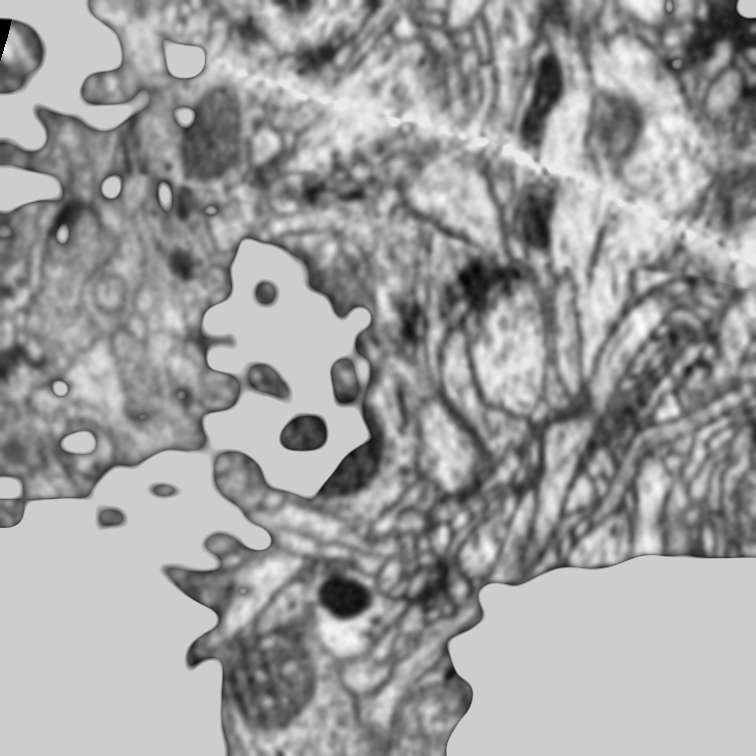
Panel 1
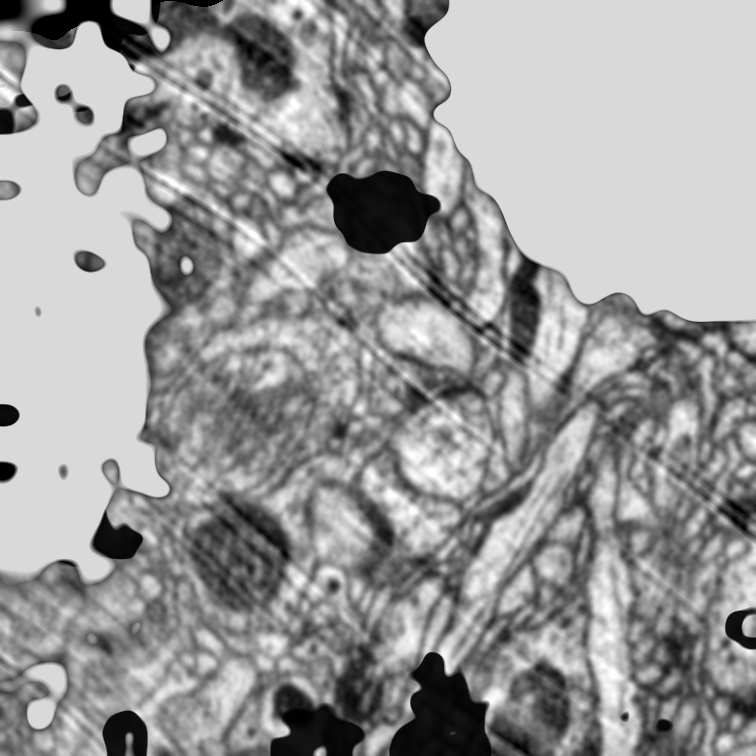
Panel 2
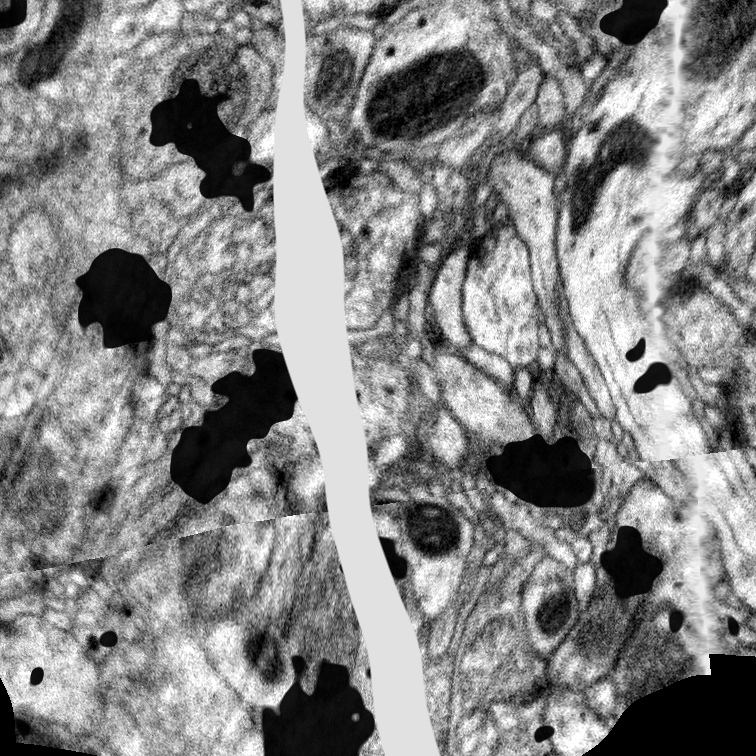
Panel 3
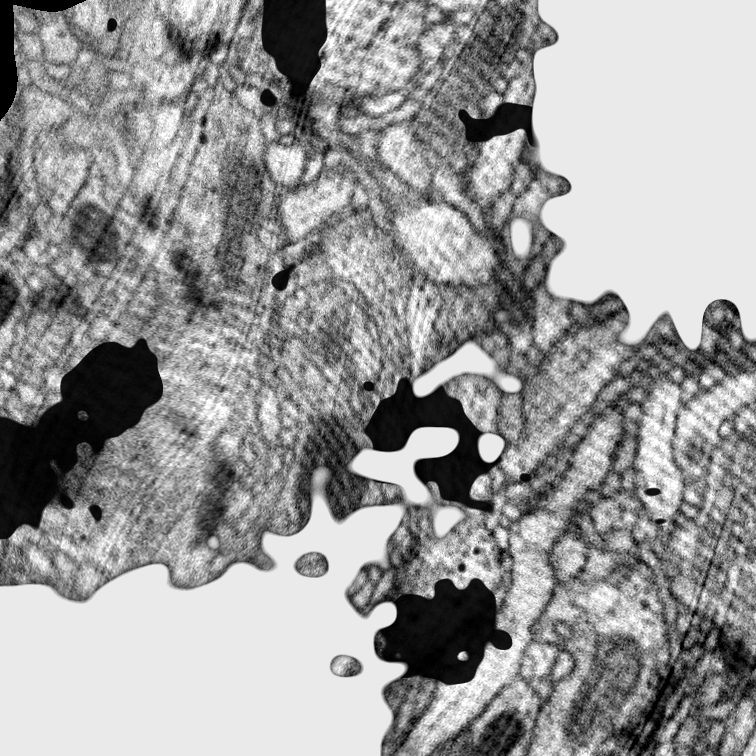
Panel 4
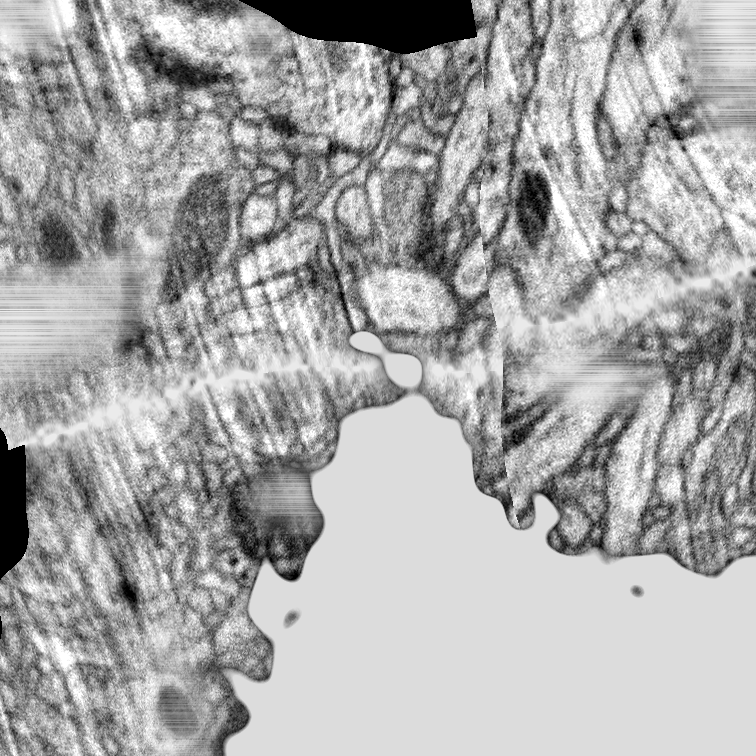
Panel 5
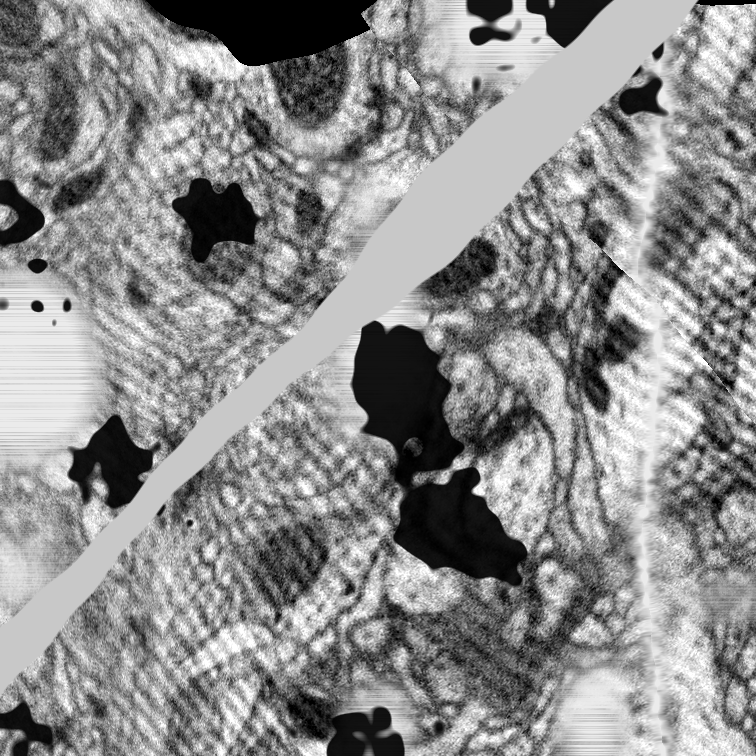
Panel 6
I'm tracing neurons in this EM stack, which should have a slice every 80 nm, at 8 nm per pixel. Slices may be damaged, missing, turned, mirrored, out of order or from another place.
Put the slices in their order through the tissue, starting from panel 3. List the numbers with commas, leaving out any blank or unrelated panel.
3, 6, 1, 2, 5, 4

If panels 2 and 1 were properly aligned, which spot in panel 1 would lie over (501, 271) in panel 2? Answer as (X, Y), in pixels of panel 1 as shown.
(511, 103)

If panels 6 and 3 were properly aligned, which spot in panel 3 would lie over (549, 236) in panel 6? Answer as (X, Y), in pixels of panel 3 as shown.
(550, 40)

